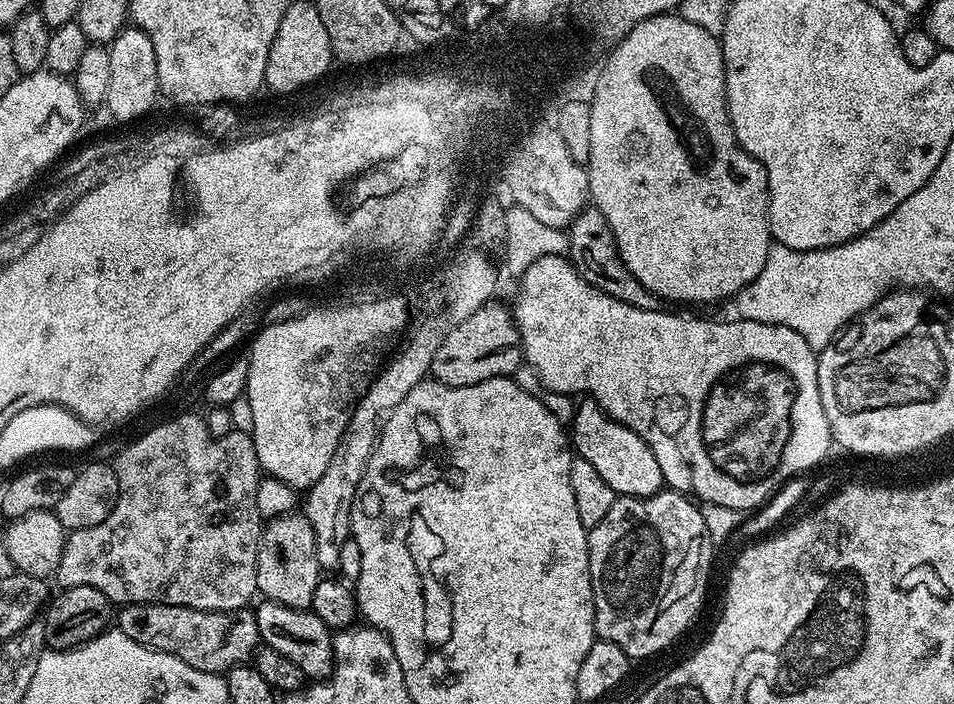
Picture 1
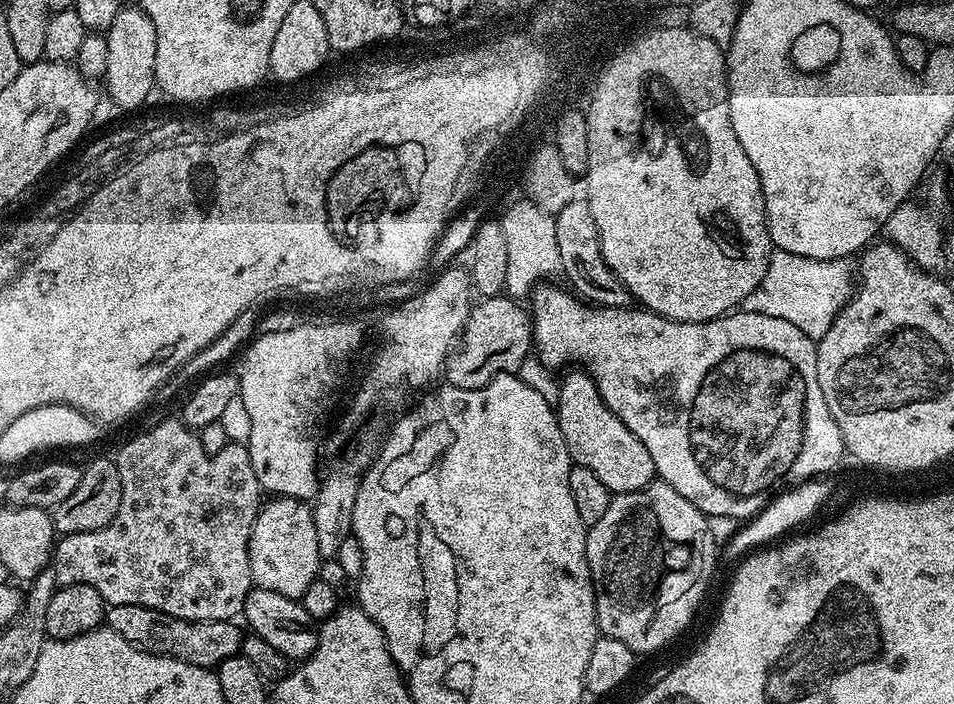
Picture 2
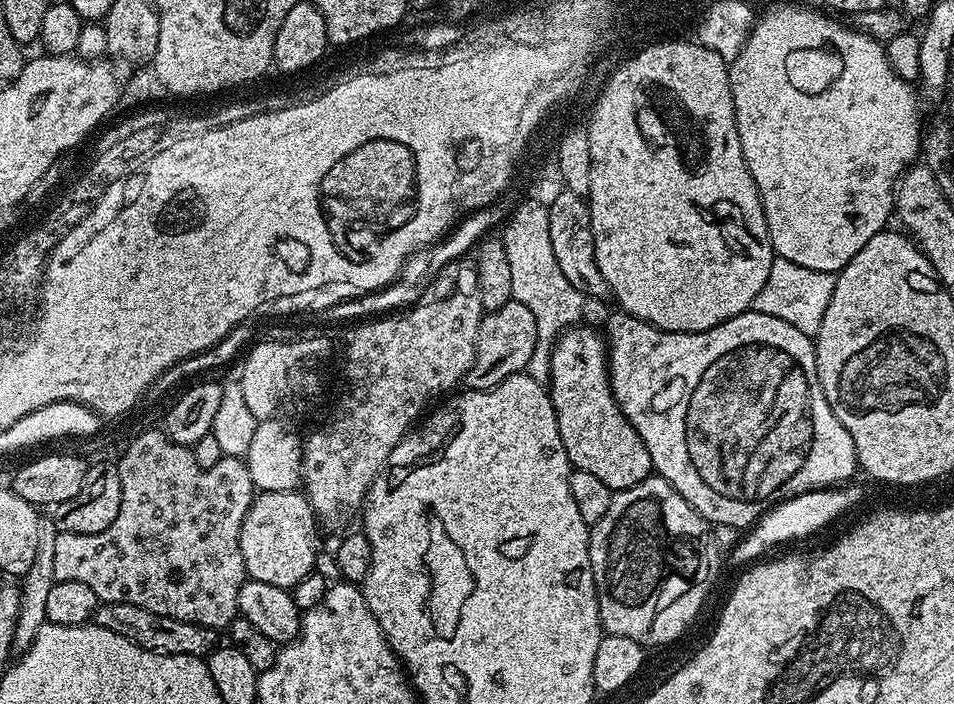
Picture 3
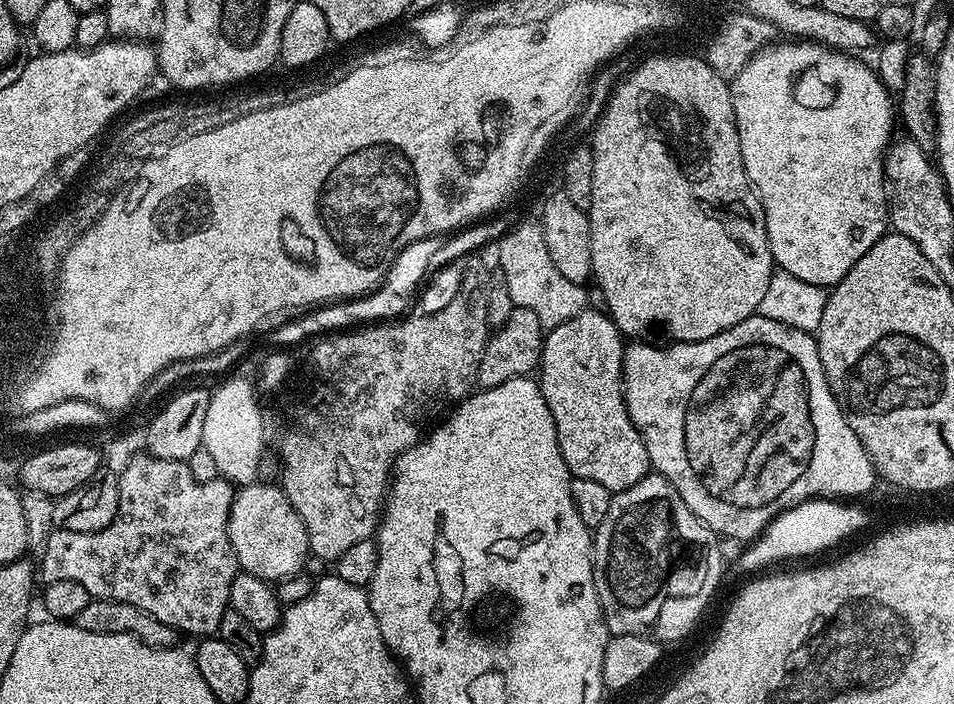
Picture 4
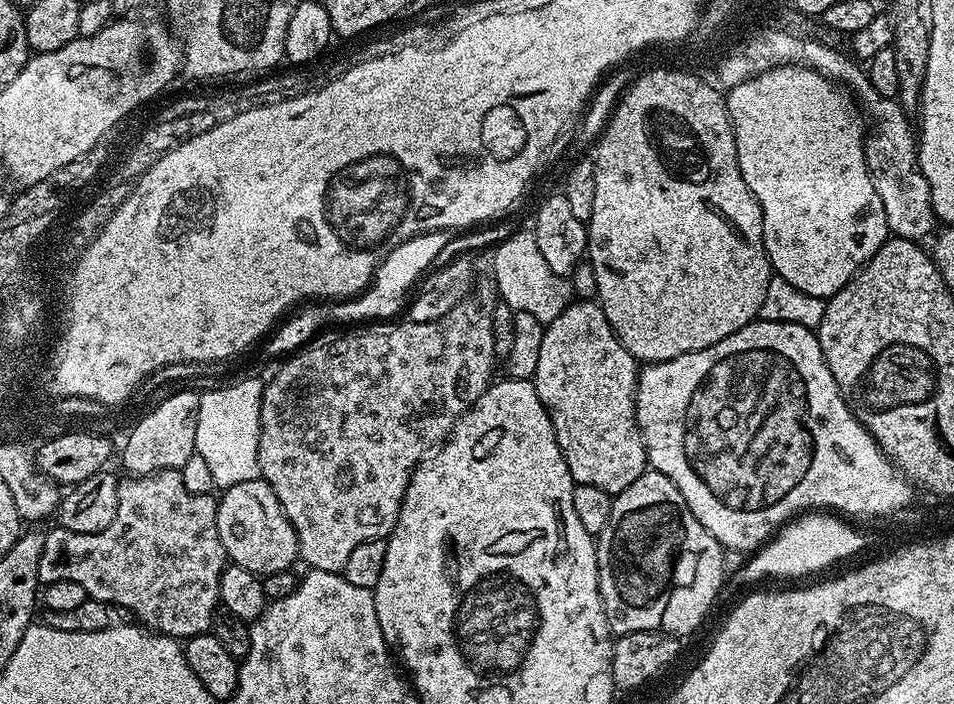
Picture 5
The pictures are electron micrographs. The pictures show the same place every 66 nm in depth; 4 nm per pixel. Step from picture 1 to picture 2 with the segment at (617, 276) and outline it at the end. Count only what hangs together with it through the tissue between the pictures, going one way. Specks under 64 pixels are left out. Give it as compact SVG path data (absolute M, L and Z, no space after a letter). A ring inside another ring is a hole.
M575 198L568 202L555 215L558 230L558 254L560 255L560 272L569 280L571 291L575 295L602 308L626 308L633 303L632 295L626 286L606 266L600 249L600 238L596 233L594 214L590 214L587 199Z

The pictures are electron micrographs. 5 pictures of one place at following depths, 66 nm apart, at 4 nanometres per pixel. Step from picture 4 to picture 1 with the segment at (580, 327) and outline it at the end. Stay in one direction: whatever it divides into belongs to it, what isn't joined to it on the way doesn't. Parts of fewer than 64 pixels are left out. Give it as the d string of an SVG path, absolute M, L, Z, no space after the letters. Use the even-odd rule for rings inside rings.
M584 398L575 405L575 412L570 423L570 444L579 459L590 462L590 466L598 470L599 476L616 491L617 497L652 496L665 487L662 469L659 468L650 446L646 446L646 442L637 432L622 426L617 420L606 415L601 408L597 408L593 400Z

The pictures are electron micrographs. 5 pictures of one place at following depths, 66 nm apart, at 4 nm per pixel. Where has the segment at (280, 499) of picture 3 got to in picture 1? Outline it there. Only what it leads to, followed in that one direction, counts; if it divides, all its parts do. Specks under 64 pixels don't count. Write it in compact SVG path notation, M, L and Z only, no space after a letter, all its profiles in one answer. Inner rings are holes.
M289 514L269 519L260 533L257 593L263 599L273 600L282 606L308 610L312 607L314 586L318 586L321 579L314 530L306 517L303 514Z

